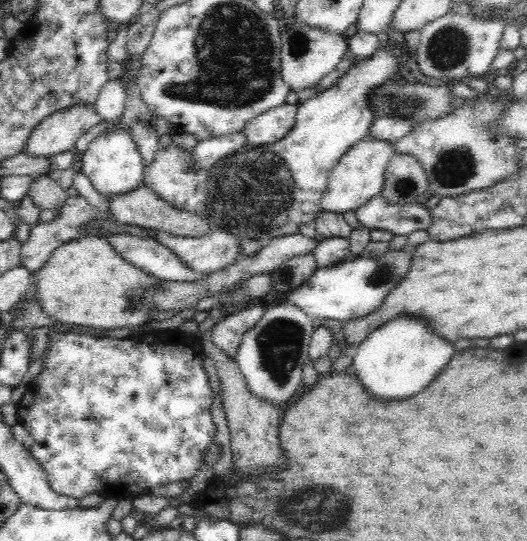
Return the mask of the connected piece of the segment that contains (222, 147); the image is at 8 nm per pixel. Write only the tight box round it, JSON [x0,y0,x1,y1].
[192,132,245,171]

